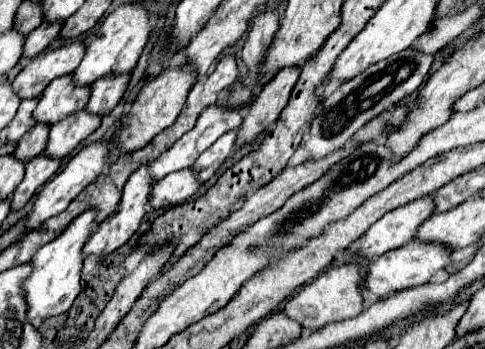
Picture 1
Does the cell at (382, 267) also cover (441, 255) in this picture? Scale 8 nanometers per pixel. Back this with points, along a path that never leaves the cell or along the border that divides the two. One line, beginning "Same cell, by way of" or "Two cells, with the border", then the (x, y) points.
Same cell, by way of (437, 259)

